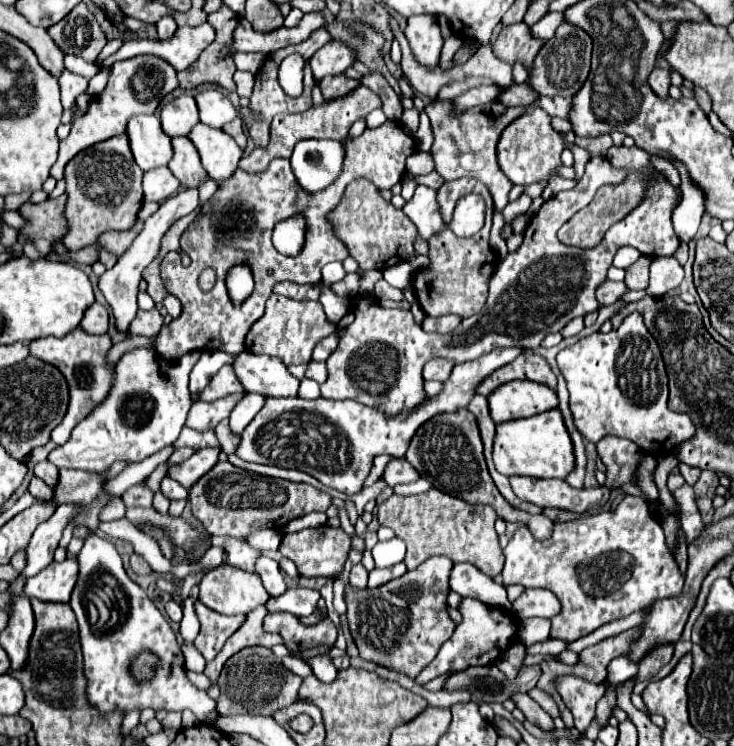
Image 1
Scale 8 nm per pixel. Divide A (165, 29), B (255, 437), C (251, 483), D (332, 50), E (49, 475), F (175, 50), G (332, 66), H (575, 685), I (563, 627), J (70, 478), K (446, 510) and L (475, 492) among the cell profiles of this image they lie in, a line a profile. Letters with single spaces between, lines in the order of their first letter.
A
B
C
D G
E
F
H
I
J
K
L

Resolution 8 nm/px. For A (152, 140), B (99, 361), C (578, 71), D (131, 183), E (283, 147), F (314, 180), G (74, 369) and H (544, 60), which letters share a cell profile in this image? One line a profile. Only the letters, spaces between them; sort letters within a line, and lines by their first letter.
A
B G
C H
D
E
F

